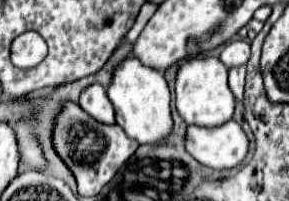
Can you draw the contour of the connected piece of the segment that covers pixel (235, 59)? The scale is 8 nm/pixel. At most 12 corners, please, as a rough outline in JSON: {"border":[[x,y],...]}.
{"border":[[232,40],[224,46],[224,66],[242,66],[250,58],[250,44]]}

